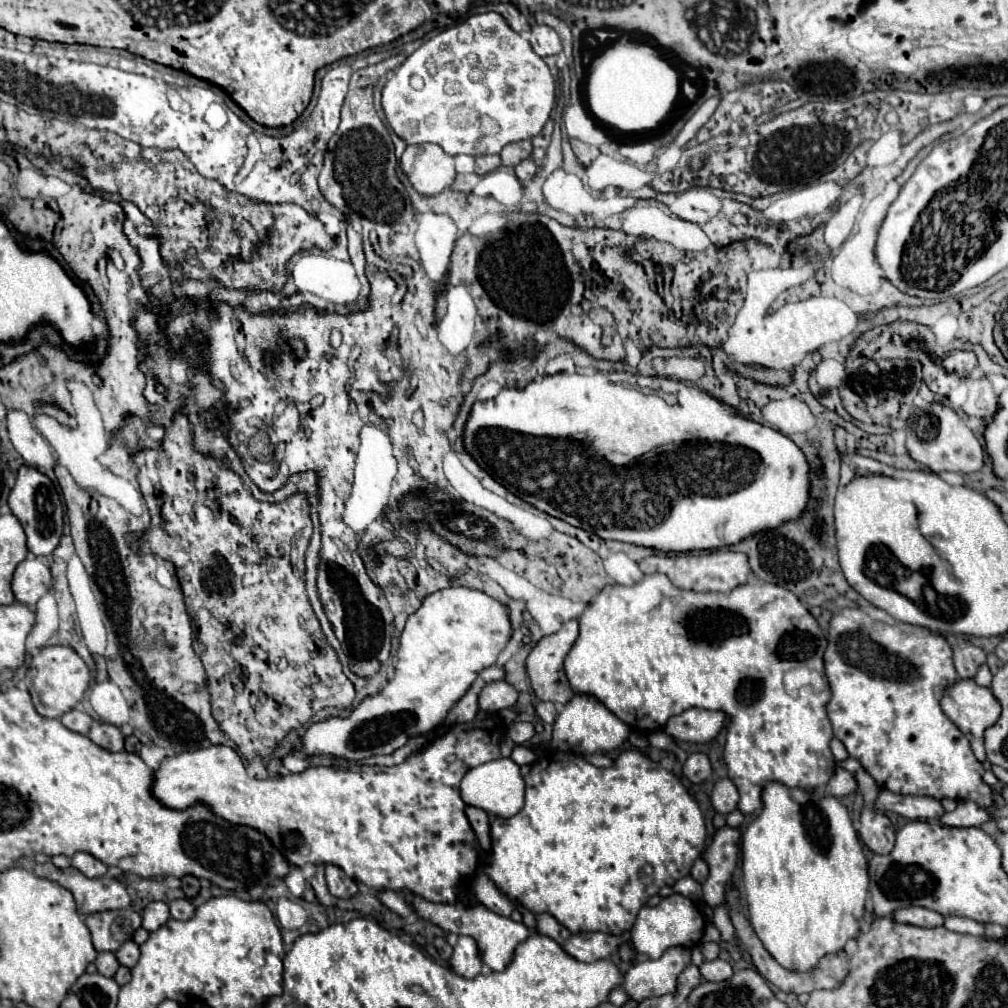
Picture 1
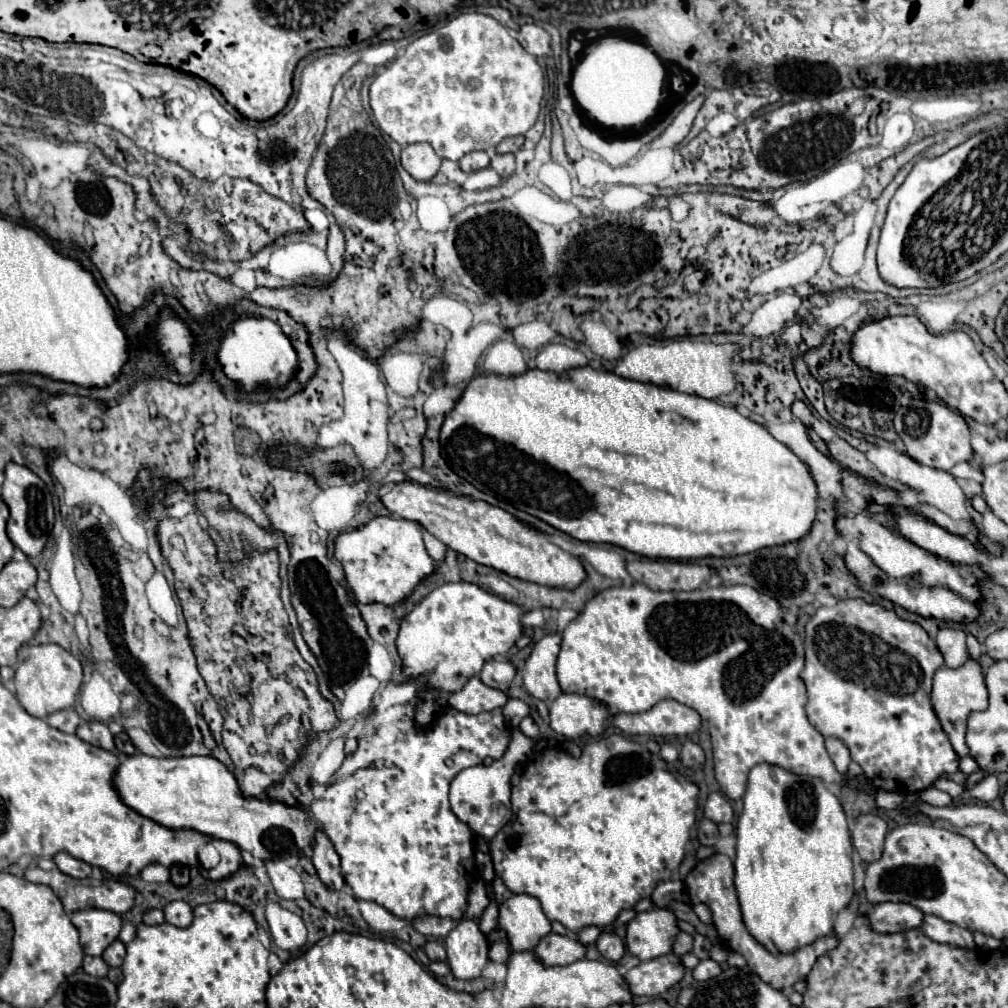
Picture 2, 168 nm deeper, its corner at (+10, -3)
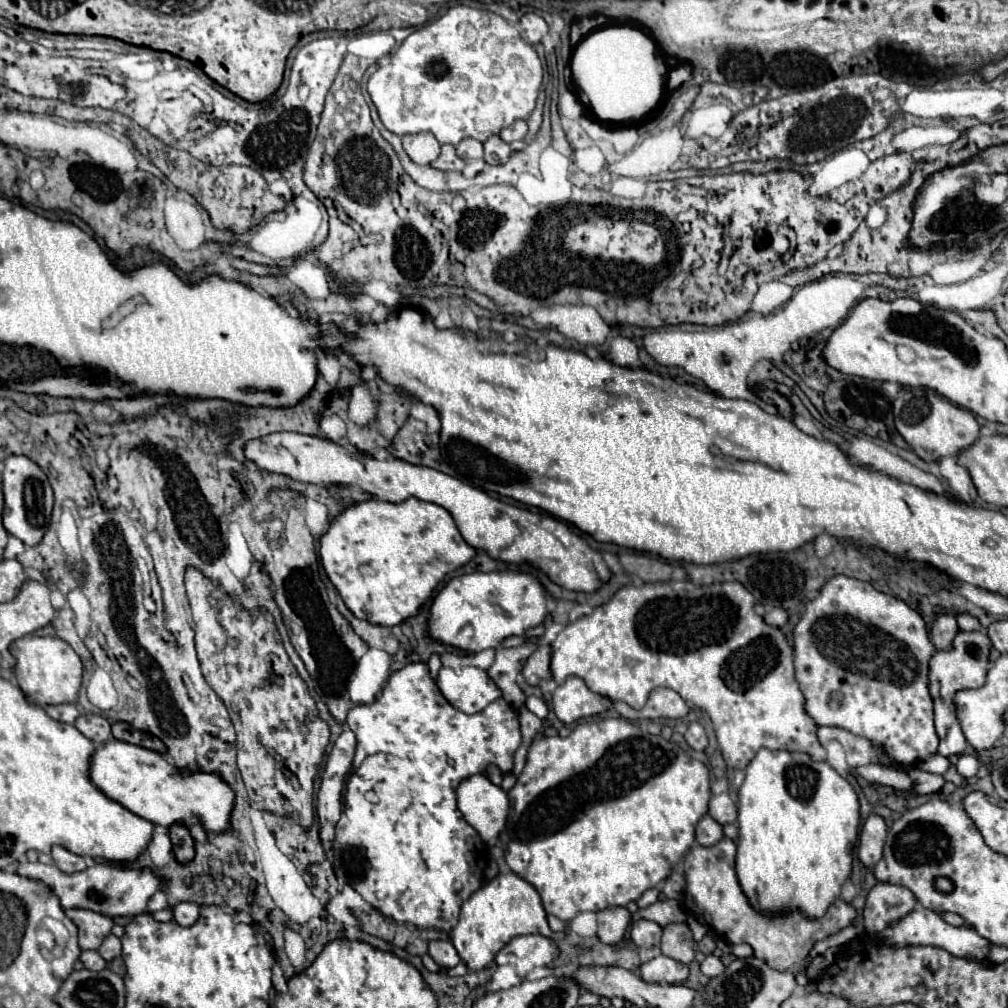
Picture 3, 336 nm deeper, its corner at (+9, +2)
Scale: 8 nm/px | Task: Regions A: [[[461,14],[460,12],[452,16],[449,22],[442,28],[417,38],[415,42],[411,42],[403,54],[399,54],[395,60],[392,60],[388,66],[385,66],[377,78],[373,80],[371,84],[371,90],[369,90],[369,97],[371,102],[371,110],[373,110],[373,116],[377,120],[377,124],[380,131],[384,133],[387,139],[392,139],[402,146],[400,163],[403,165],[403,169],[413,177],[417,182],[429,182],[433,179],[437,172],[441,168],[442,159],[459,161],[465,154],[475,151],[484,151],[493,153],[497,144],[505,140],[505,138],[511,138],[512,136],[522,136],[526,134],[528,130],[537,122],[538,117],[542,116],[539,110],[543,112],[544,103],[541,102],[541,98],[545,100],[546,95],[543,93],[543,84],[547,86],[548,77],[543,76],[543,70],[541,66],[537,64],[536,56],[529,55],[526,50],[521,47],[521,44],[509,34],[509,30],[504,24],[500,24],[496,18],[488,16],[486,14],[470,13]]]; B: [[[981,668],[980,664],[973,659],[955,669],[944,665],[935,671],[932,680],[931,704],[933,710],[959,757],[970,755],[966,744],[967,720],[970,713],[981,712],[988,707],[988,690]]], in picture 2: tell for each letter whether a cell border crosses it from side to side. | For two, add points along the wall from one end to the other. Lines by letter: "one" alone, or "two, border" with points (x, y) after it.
A: two, border (402, 147), (408, 143), (425, 142), (441, 159)
B: one

